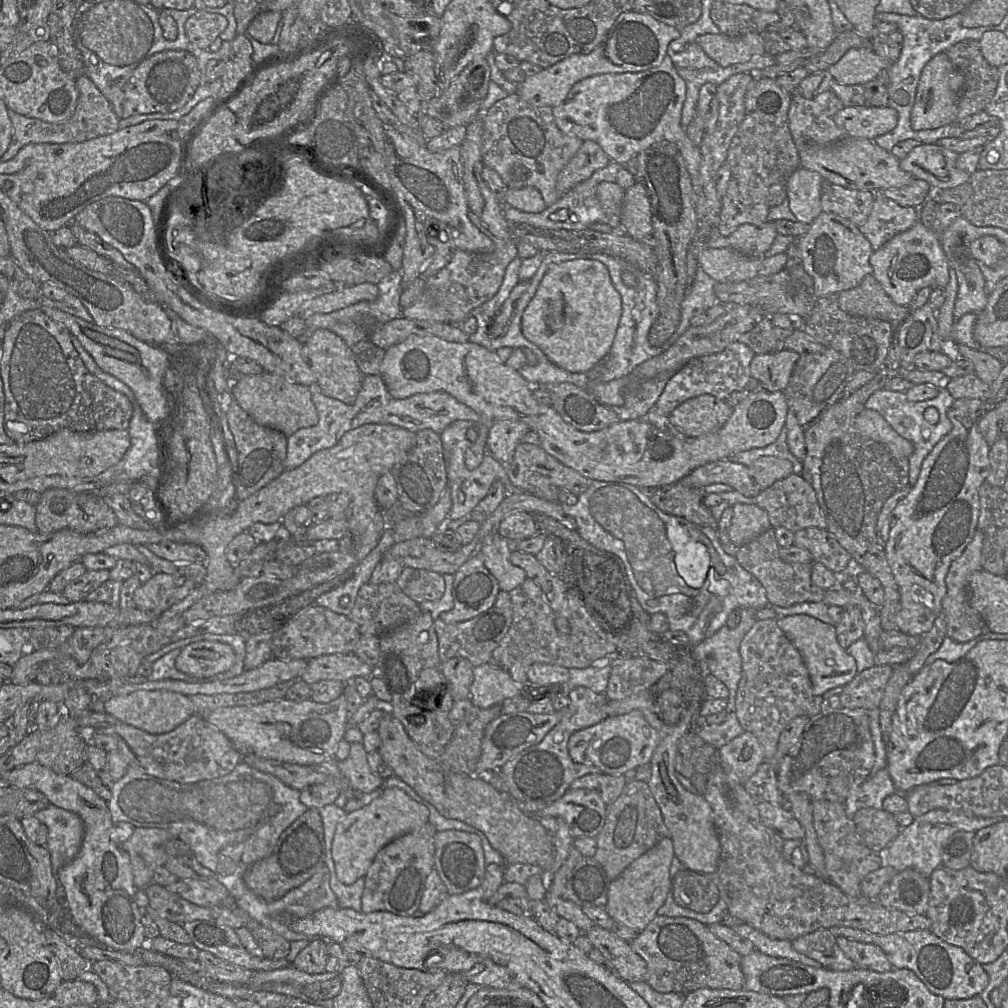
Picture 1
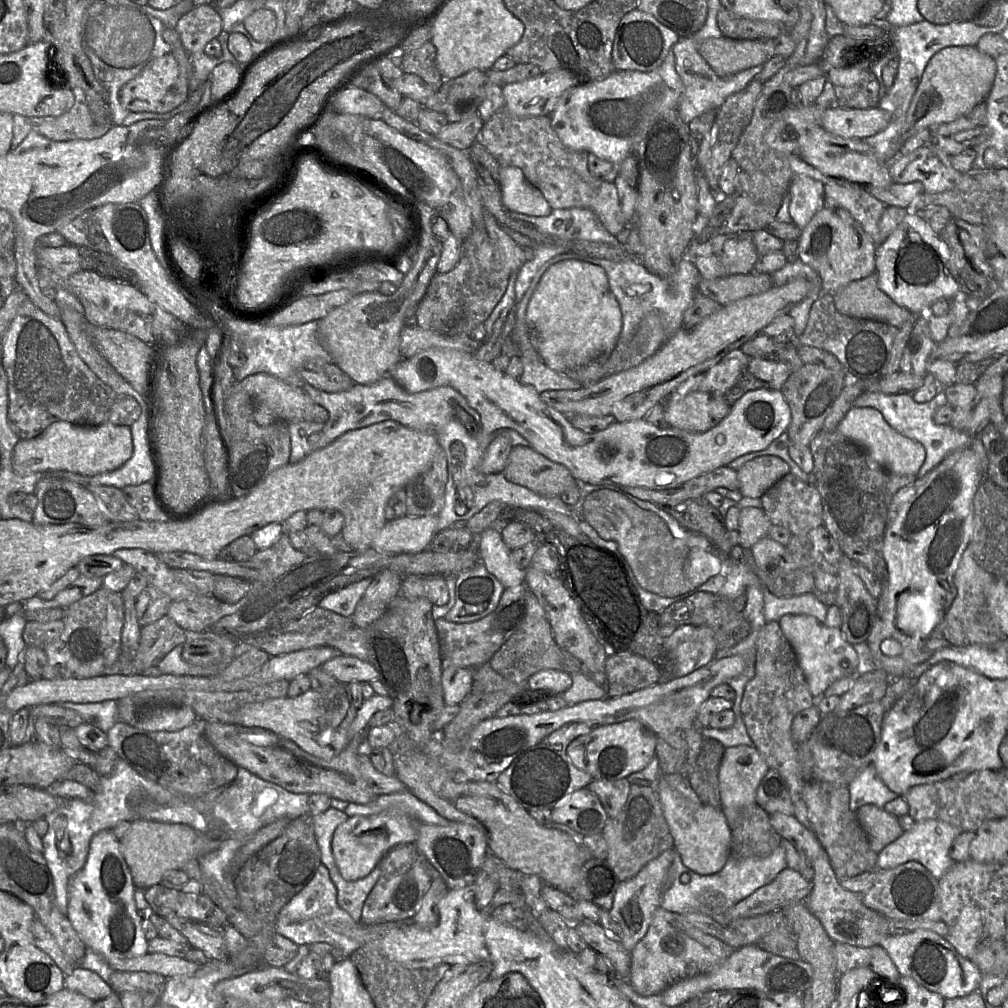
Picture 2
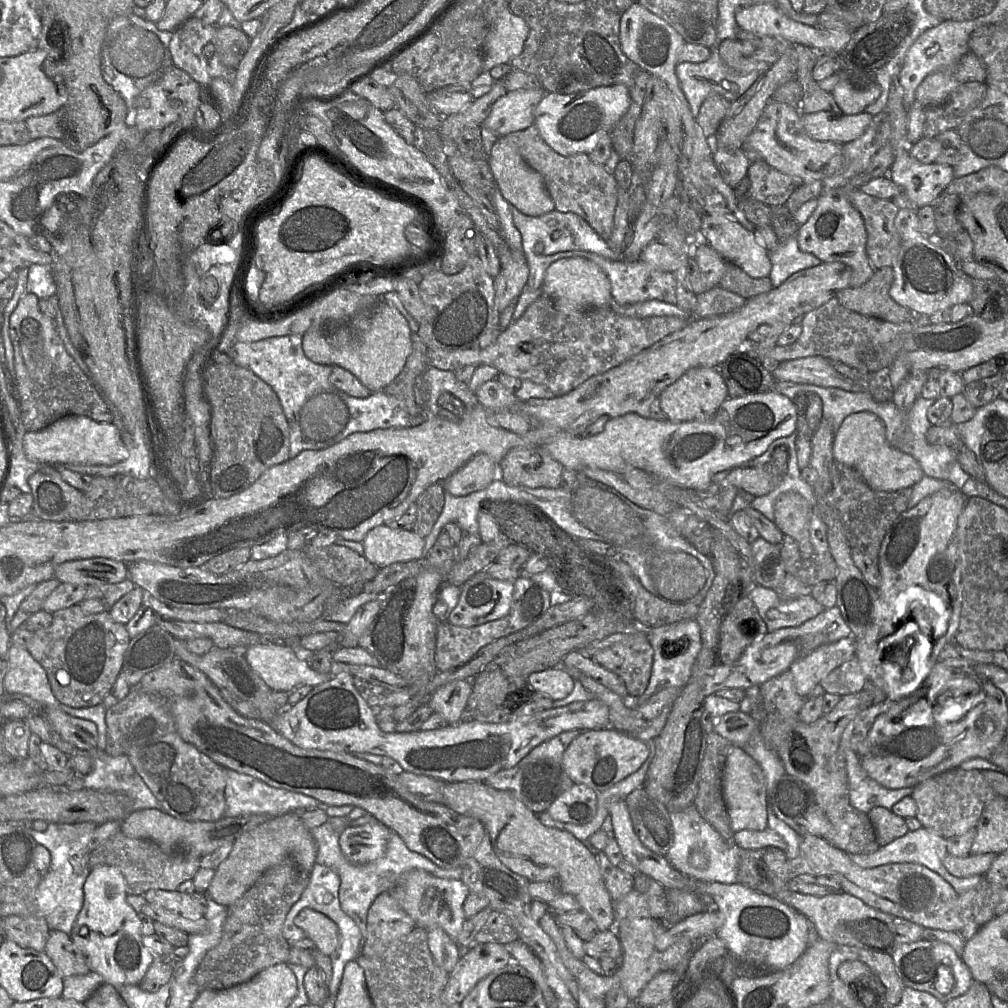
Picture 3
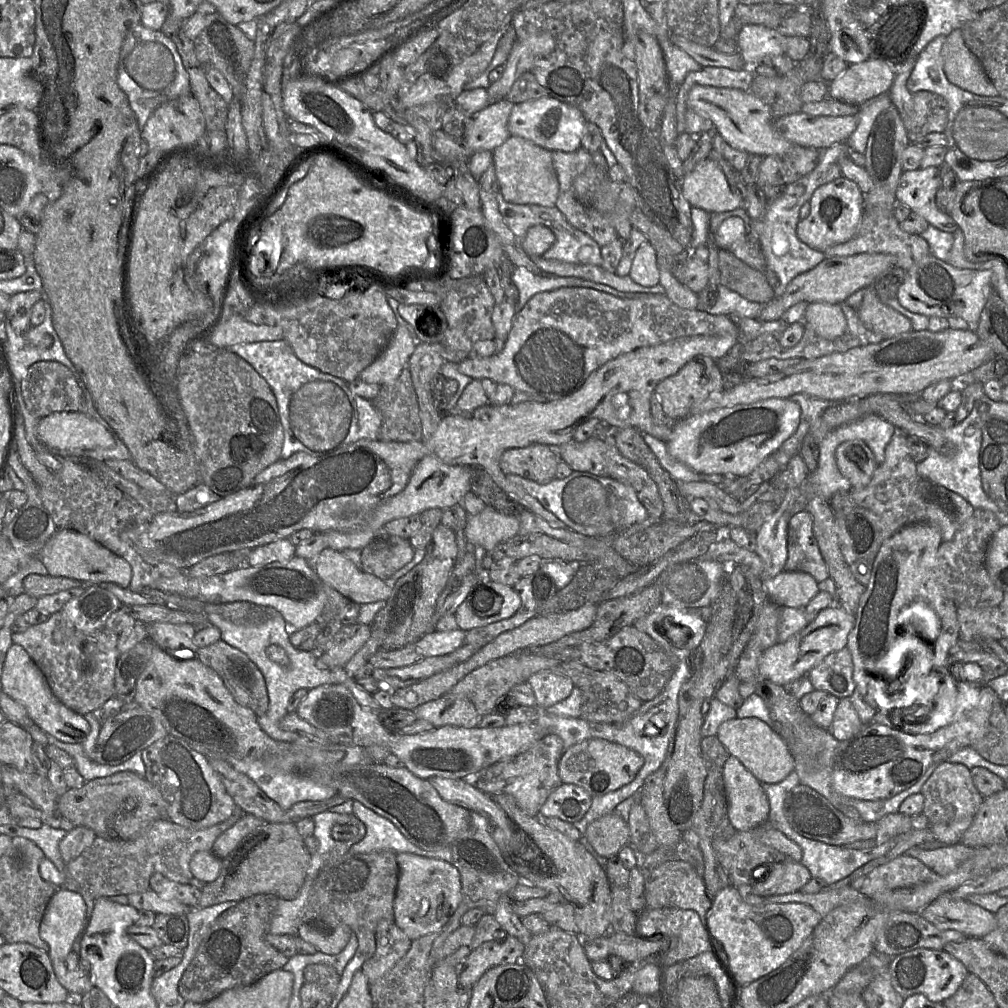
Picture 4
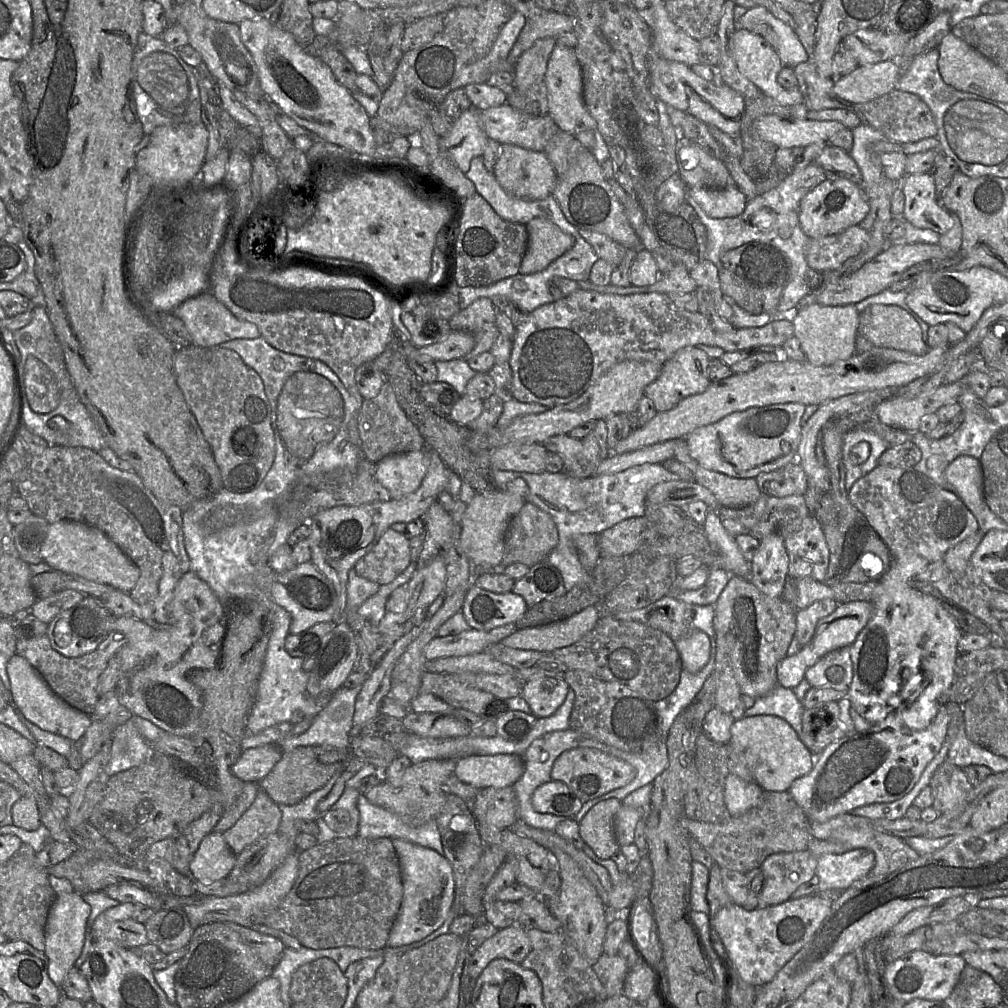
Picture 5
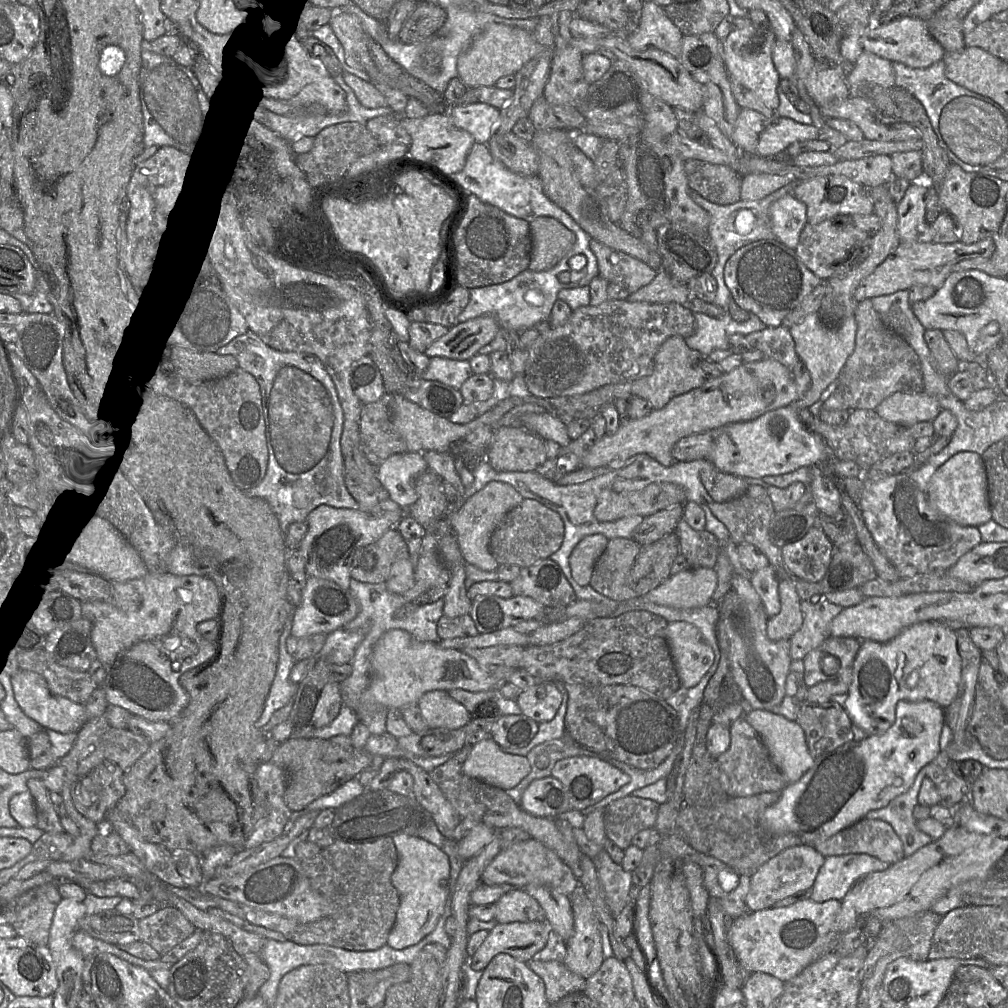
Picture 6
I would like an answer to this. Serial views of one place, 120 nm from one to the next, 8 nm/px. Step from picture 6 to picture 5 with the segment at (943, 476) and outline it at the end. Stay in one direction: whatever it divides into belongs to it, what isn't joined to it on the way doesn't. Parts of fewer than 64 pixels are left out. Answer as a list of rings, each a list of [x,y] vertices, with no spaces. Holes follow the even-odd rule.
[[[970,455],[955,458],[946,468],[945,477],[963,503],[979,504],[984,500],[981,461]]]

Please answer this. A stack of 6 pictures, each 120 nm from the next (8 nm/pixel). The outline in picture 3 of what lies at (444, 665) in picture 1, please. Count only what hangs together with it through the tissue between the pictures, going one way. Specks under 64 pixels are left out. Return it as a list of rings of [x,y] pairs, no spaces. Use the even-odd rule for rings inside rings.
[[[456,680],[439,687],[430,697],[429,706],[449,724],[465,719],[467,701],[472,693],[471,680]]]

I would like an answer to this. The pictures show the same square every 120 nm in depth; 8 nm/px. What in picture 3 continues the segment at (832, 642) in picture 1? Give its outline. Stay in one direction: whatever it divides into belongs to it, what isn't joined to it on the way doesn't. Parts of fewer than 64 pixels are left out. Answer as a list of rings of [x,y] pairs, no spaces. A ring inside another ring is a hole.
[[[850,636],[825,644],[795,660],[791,667],[796,692],[808,697],[831,671],[855,657],[855,640]]]

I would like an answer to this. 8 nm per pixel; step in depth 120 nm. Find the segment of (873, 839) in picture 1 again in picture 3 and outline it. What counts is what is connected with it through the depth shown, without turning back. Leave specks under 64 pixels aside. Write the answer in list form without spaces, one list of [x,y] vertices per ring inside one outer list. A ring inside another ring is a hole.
[[[874,807],[868,814],[880,847],[886,846],[909,831],[904,818],[884,807]]]

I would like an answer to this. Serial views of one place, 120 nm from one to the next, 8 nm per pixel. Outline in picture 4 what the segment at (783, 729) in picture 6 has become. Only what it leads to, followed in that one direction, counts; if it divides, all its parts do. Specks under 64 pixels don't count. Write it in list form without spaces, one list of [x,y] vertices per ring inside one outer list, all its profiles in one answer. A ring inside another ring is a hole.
[[[759,718],[727,720],[719,726],[716,736],[730,756],[739,759],[761,784],[779,783],[795,770],[795,760],[785,740]]]

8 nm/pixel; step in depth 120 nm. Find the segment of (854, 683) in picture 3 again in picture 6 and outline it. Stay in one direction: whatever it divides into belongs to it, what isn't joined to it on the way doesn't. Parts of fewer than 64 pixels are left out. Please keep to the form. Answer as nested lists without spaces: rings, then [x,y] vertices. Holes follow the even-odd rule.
[[[828,637],[803,659],[803,683],[812,687],[839,678],[852,669],[861,642],[853,637]]]

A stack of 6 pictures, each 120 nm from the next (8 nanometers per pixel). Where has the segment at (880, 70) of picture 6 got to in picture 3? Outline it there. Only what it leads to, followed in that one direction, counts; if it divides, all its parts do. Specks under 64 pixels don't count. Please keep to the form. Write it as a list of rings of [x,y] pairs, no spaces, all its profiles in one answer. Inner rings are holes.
[[[842,77],[832,91],[834,100],[845,115],[855,115],[865,111],[881,95],[881,87],[874,84],[868,89],[858,90],[846,77]]]

